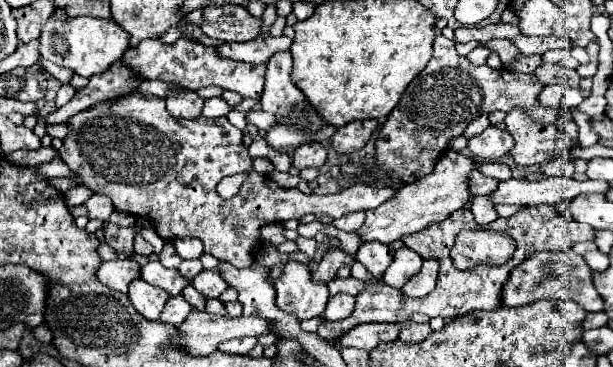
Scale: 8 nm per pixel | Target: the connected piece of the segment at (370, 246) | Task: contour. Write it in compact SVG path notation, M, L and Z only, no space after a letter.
M364 242L356 252L356 260L364 264L364 268L374 278L382 278L392 258L394 258L394 250L382 242Z

